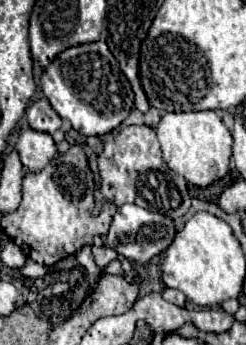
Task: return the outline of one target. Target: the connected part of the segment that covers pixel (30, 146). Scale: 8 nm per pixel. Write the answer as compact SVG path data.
M28 128L20 134L16 150L18 150L18 156L20 156L24 170L38 172L54 158L56 144L54 144L50 134L36 132L36 130Z

